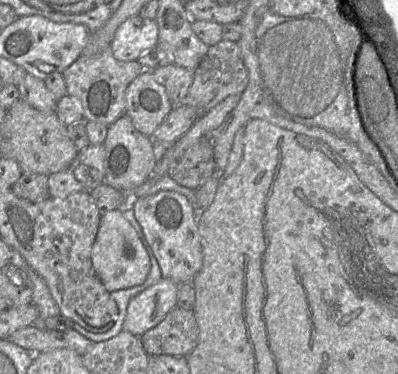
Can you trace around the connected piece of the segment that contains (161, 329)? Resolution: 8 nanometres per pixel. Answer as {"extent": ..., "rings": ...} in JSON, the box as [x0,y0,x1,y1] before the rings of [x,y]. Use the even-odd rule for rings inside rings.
{"extent":[140,307,199,356],"rings":[[[174,307],[156,326],[140,336],[149,356],[185,356],[199,340],[199,326],[193,310]]]}

